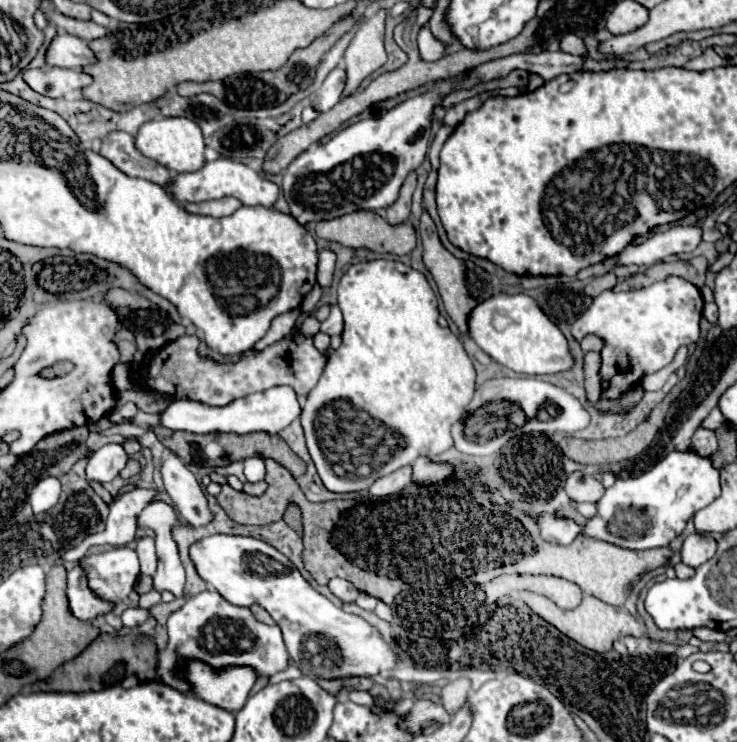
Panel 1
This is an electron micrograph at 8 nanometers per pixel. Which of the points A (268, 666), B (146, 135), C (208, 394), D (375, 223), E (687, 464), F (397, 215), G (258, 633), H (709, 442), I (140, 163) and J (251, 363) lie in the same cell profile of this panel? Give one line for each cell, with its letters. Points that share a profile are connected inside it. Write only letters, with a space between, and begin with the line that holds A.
A G
B
C J
D
E
F
H
I

